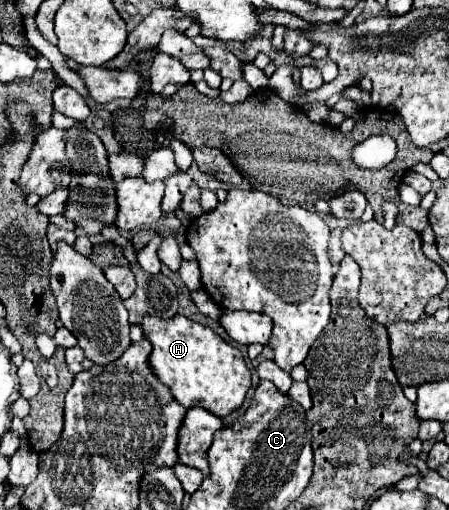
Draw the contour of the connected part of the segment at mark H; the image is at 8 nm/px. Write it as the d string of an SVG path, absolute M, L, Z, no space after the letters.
M183 315L173 319L143 317L143 331L153 347L149 357L151 371L183 407L203 407L217 417L225 417L241 407L251 387L251 373L237 347L225 343L213 329Z

